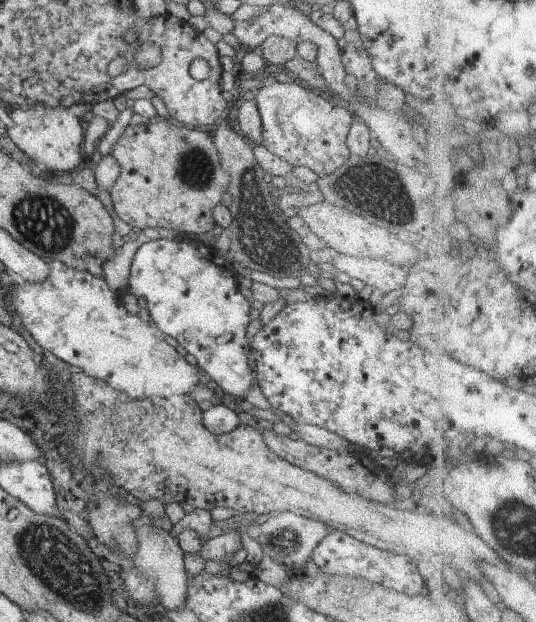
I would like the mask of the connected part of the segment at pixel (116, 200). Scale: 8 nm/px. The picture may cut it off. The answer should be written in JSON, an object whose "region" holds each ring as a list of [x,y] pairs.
{"region":[[[159,115],[146,123],[129,124],[111,147],[112,156],[121,165],[121,174],[110,190],[114,210],[120,219],[138,230],[162,227],[172,230],[174,235],[199,235],[216,230],[213,210],[220,204],[222,194],[228,191],[230,176],[220,166],[212,140],[208,130],[195,129]]]}

